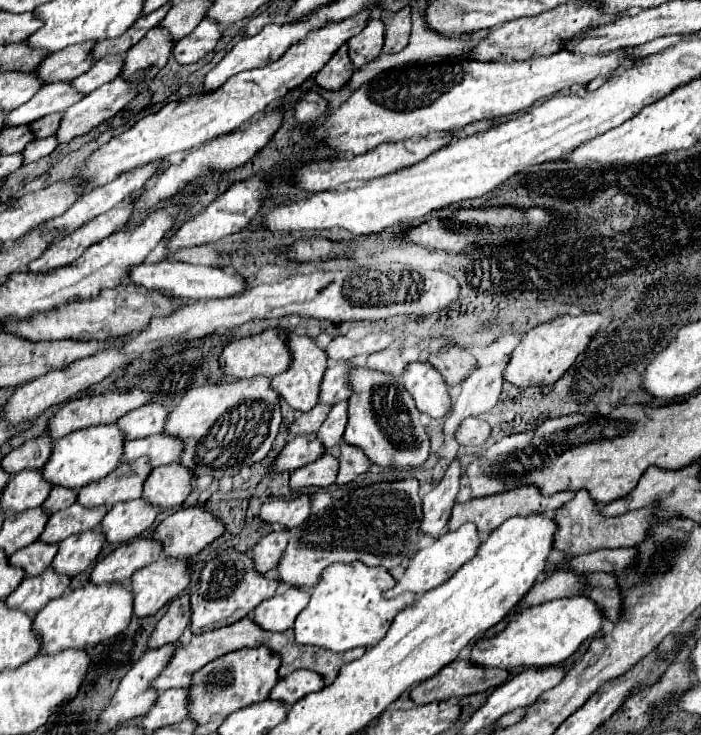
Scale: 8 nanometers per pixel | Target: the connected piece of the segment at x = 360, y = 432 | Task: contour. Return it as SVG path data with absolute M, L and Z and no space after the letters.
M351 367L349 387L353 393L347 399L349 419L343 435L345 443L361 447L369 461L381 467L417 467L425 463L429 457L429 437L425 433L425 425L419 421L415 401L401 385L401 379L367 367Z

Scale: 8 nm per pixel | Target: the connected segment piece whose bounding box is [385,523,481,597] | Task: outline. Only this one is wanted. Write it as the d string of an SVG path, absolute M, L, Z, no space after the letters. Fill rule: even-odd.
M465 523L461 525L457 531L449 531L445 535L441 535L433 545L421 549L411 561L409 561L409 567L405 569L405 575L397 581L397 585L385 593L385 597L397 597L405 591L411 591L411 593L417 593L417 595L423 595L435 587L439 587L441 583L445 583L449 577L453 577L457 573L457 569L461 565L465 565L467 561L473 559L473 555L477 555L477 549L481 545L481 539L479 539L479 533L477 533L477 527L473 523Z

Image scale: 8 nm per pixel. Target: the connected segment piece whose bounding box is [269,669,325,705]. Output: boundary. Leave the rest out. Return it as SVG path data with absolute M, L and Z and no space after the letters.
M299 669L299 671L289 673L287 677L279 679L269 697L277 699L277 701L283 701L287 705L293 705L295 701L303 699L305 695L309 695L313 691L319 691L323 685L325 685L325 681L321 679L321 673Z

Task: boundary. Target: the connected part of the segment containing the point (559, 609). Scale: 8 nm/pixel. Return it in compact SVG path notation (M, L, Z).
M585 595L553 599L517 613L515 619L505 627L505 631L477 643L471 649L471 661L475 661L481 667L503 667L503 669L557 665L569 659L585 639L595 637L601 631L601 627L603 613L593 599Z

